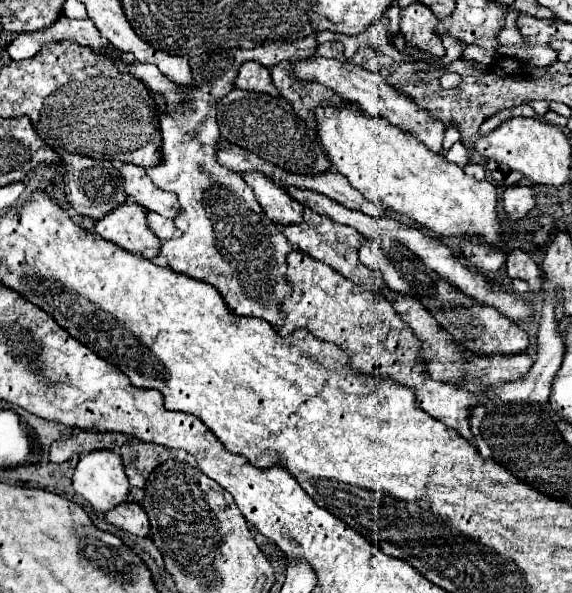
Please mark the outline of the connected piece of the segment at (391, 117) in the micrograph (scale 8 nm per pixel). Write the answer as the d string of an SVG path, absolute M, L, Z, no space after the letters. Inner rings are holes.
M320 56L310 58L310 60L292 60L292 66L294 66L294 76L296 78L318 82L318 84L334 90L336 94L340 94L344 100L360 104L360 108L364 112L368 112L370 116L382 116L388 122L392 122L392 124L396 124L404 130L410 130L432 152L442 150L442 140L444 140L444 132L446 132L444 124L440 120L434 120L434 116L430 116L426 110L418 108L414 104L414 100L410 100L410 96L398 92L380 74L370 72L370 70L366 70L362 66L356 66L356 64L340 62L340 60L334 60L334 58L320 58Z

